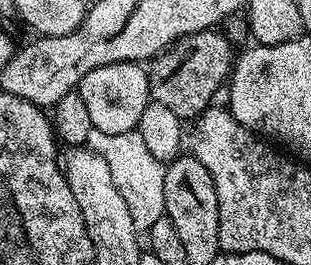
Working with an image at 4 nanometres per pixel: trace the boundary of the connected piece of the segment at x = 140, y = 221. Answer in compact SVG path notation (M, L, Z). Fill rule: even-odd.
M92 128L87 137L87 147L95 154L101 155L106 160L106 164L110 164L110 174L114 184L117 185L122 200L126 201L126 208L130 211L130 218L137 231L146 232L158 219L165 217L165 163L150 154L137 130L126 133L104 133Z

